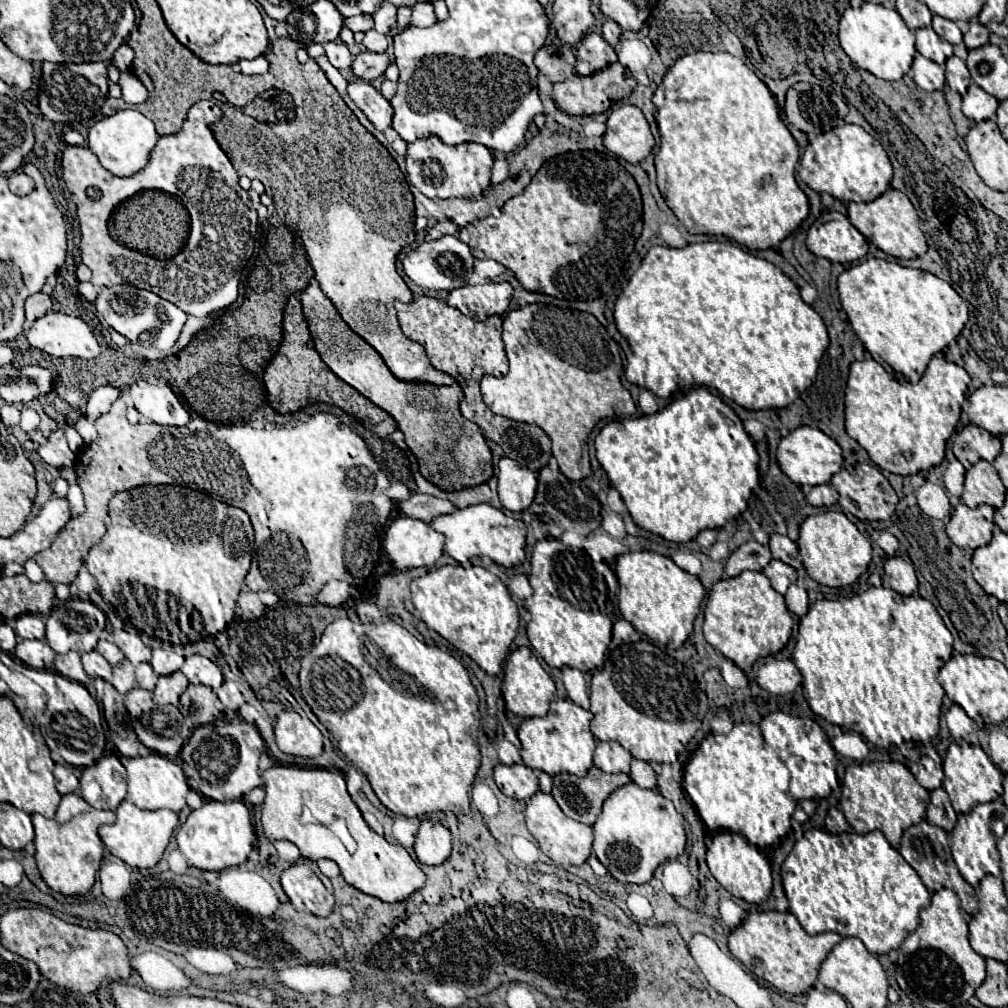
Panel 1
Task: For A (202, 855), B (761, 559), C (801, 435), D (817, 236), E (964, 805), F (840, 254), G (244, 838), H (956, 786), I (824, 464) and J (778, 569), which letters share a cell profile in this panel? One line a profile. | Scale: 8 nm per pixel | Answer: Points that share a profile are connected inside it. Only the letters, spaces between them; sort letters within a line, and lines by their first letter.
A G
B
C I
D F
E H
J

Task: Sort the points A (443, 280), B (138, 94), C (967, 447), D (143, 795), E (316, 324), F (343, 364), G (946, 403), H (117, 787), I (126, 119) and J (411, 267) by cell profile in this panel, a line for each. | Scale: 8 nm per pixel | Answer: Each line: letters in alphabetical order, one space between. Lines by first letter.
A J
B
C
D
E F
G
H
I

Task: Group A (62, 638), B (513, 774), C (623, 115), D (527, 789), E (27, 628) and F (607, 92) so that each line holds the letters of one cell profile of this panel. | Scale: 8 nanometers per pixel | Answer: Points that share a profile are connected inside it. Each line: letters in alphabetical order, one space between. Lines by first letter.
A
B D
C
E
F

